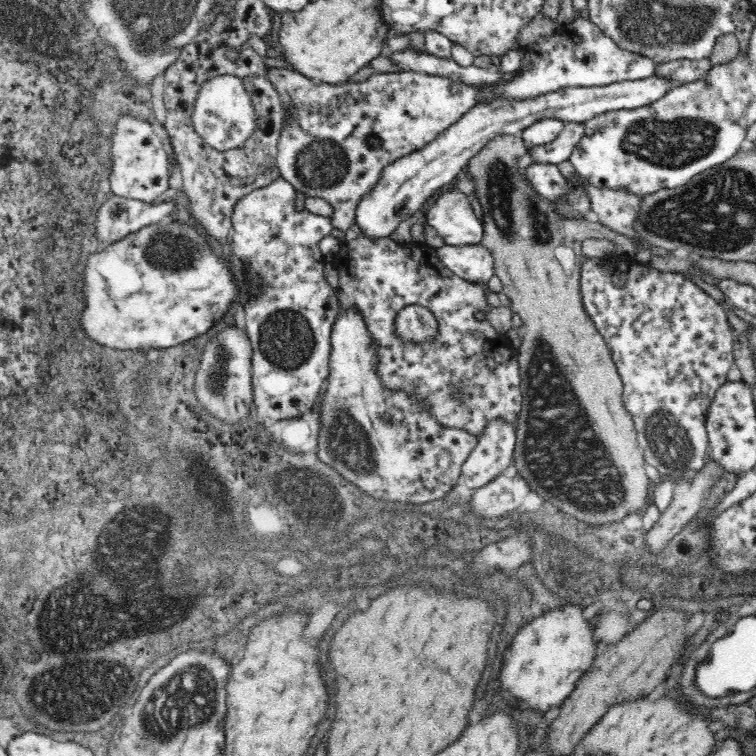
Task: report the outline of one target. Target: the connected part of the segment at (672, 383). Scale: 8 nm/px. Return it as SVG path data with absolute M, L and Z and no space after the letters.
M584 258L580 290L584 310L594 322L594 328L604 336L612 362L622 376L622 404L636 424L638 444L644 450L646 466L654 468L662 480L690 478L700 472L706 466L706 450L710 444L706 432L708 408L716 398L716 392L728 382L728 370L736 366L736 332L728 320L730 312L684 276L652 270L636 260L620 260L620 264L604 262L604 266L598 268L592 258Z

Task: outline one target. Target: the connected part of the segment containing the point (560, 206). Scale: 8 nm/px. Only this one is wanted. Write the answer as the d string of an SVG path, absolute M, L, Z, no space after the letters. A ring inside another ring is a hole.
M570 176L568 180L568 192L554 200L552 208L554 214L562 220L586 220L586 214L592 212L592 200L586 192L586 178L584 176Z

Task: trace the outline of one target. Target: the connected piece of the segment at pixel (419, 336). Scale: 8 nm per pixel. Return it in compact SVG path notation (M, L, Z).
M418 304L402 308L394 324L394 332L404 344L426 344L438 336L438 318Z

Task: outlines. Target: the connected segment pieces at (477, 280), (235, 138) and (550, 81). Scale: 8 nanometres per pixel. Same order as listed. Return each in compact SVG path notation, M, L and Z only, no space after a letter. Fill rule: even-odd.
M442 246L438 250L440 260L462 280L468 280L472 284L488 284L492 276L496 276L494 268L494 256L486 246Z
M218 76L206 82L206 86L202 88L196 100L196 110L192 120L196 124L196 132L204 138L206 146L218 152L240 150L246 144L246 140L252 136L256 124L256 116L248 92L244 90L242 82L234 76Z
M586 16L576 18L572 24L566 24L554 36L542 36L534 46L524 48L522 66L518 72L512 74L510 80L500 80L498 84L464 84L454 82L450 78L432 76L424 72L402 72L402 74L374 74L366 82L348 82L340 86L328 86L312 82L292 70L286 68L268 68L266 82L278 92L280 104L284 108L284 124L278 140L278 172L280 178L288 180L296 192L302 192L306 198L322 198L332 208L334 214L330 216L334 232L338 236L346 234L356 224L356 208L368 192L376 188L384 168L392 162L400 162L402 158L420 152L442 132L454 126L466 112L476 106L488 106L494 102L526 102L538 96L546 96L552 92L560 92L564 88L604 88L616 82L632 82L632 80L646 80L658 74L664 62L656 62L648 56L634 54L622 50L614 40L610 40L594 22ZM366 136L380 136L384 148L370 150L364 146Z

